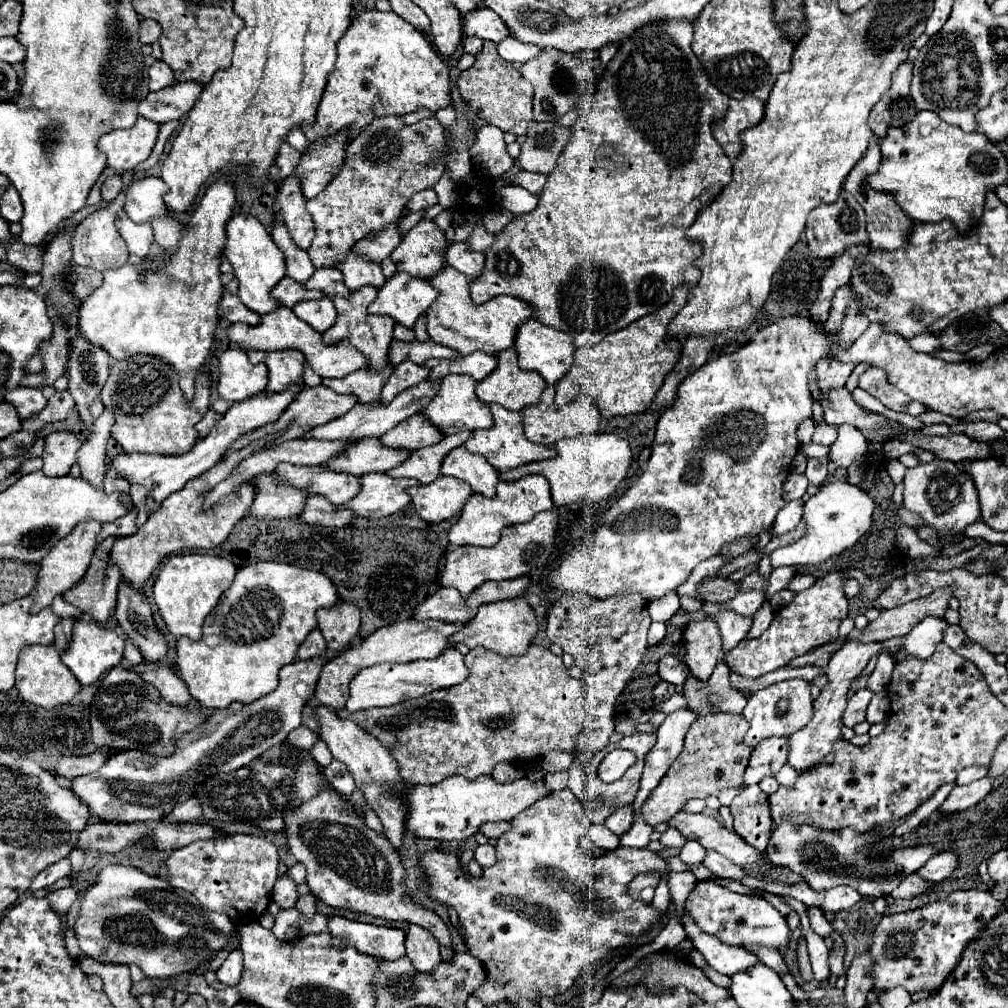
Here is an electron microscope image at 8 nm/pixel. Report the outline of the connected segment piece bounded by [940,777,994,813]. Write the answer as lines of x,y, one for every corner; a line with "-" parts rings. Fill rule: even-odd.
984,777
984,779
974,781
970,785
954,787
952,793
948,795
948,799
944,801
944,805
940,807
940,811
942,813
956,813
956,811
964,811
964,809
976,805
992,791
992,783
994,783
992,777

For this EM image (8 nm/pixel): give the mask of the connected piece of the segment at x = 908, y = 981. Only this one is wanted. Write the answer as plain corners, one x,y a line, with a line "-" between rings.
956,891
946,899
926,903
914,911
884,915
874,931
870,955
874,957
874,987
878,991
904,987
910,993
936,991
958,965
964,947
986,929
986,925
1002,911
1002,903
990,891

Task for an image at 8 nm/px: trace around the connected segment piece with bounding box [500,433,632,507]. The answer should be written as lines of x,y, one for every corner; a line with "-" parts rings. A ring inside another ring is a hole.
596,433
596,435
578,435
574,439
562,439
556,443
556,457
536,463
526,463
516,469
500,473
504,481
516,481
524,475
544,475
552,487
552,501
556,507
570,503
600,503
610,497
620,481
626,477
632,465
632,449
626,439
614,433

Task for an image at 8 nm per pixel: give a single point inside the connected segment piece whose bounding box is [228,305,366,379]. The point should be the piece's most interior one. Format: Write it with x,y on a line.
280,329

